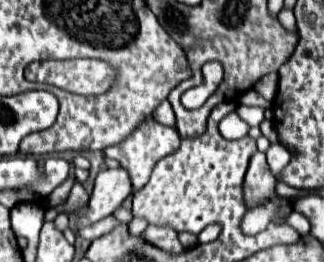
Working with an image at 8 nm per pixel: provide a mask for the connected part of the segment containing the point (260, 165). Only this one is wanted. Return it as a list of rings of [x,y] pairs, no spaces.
[[[256,151],[250,159],[246,177],[244,177],[244,187],[246,187],[246,203],[248,205],[258,205],[274,195],[274,185],[276,179],[268,169],[266,155]]]

